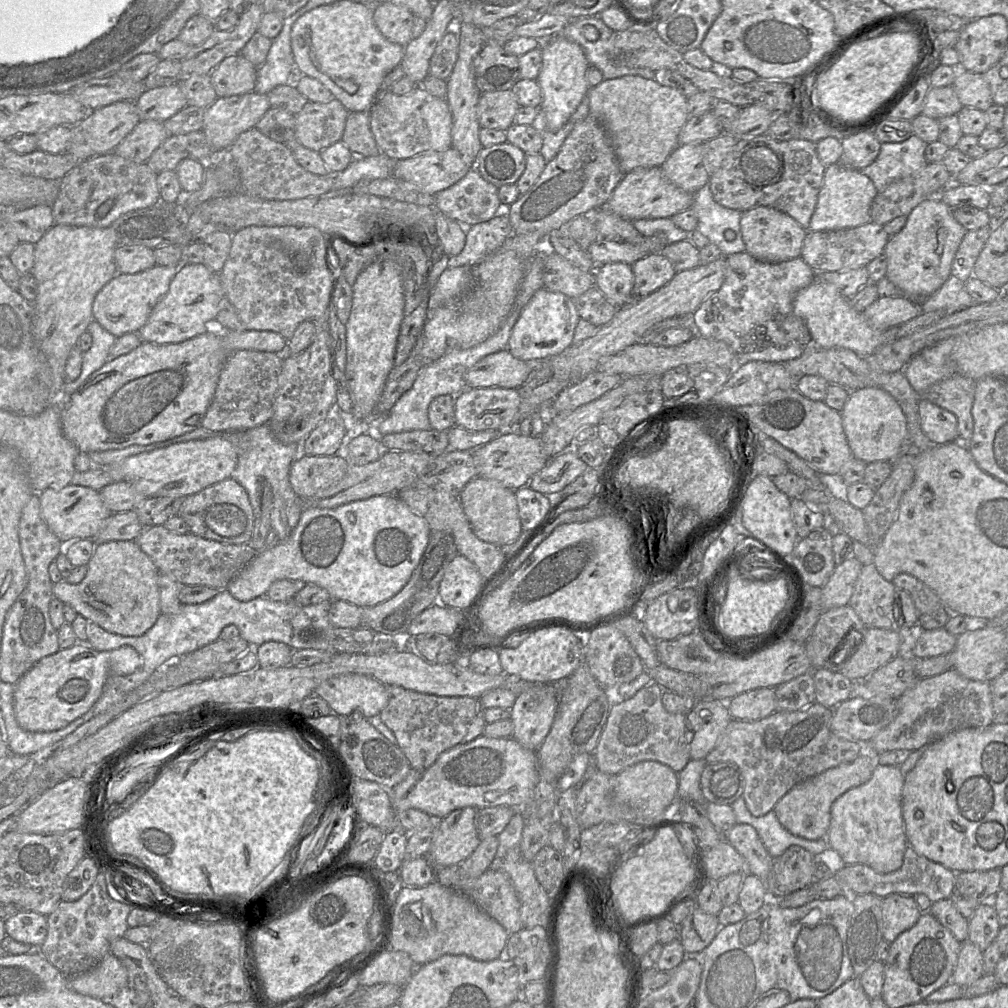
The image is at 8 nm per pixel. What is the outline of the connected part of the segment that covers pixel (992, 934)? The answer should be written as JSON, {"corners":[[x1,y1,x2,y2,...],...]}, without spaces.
{"corners":[[992,903,979,904,968,923,968,941,975,944,981,951,997,937,1001,926]]}

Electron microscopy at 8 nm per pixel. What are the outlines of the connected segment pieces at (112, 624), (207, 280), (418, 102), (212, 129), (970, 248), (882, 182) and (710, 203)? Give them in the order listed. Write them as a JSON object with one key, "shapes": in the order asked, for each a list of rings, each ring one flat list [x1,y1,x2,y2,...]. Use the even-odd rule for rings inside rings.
{"shapes":[[[118,540,96,543,93,555,87,564,85,578,78,584,65,580,53,584,53,598,71,606,77,614,91,620,105,630,122,636,140,636,147,632,161,614,158,576,159,571,150,557,134,540]],[[184,264,173,277,167,293,152,309,146,324,136,332,142,341,153,344,182,343,207,332,206,324,216,320,219,303,224,297,218,274,204,264]],[[416,86,410,93,396,95,390,90,378,92,378,98,370,109,370,129,382,153,393,160,412,158,428,151,442,152,452,147,452,114,446,99,429,94,421,86]],[[256,91,218,97,205,108,201,130,214,150,226,151,241,133,255,128,270,108,267,94]],[[991,219,991,224,966,232,952,261,950,275,962,282,973,276,974,264,989,236,998,226,992,223]],[[915,134,903,142,881,143,875,161,861,172,881,192,894,180,909,176,927,164,924,157,926,146,927,143]],[[709,183,694,194,694,202,690,209,698,218,696,231,715,244,723,256,746,252,740,224,742,212,718,204,712,196],[728,229,735,232,733,241,725,239,724,233]]]}

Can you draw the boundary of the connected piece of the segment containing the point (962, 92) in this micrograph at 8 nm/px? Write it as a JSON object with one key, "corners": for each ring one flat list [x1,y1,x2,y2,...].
{"corners":[[959,70,952,87,963,107,986,112,994,104,990,87,983,74]]}

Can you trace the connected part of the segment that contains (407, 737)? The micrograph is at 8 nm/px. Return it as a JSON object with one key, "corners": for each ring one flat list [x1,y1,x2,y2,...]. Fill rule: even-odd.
{"corners":[[387,686,387,694,388,704,380,718,396,736,399,748,414,770,428,769,444,751,483,735,485,709,478,698,442,697,398,686]]}

